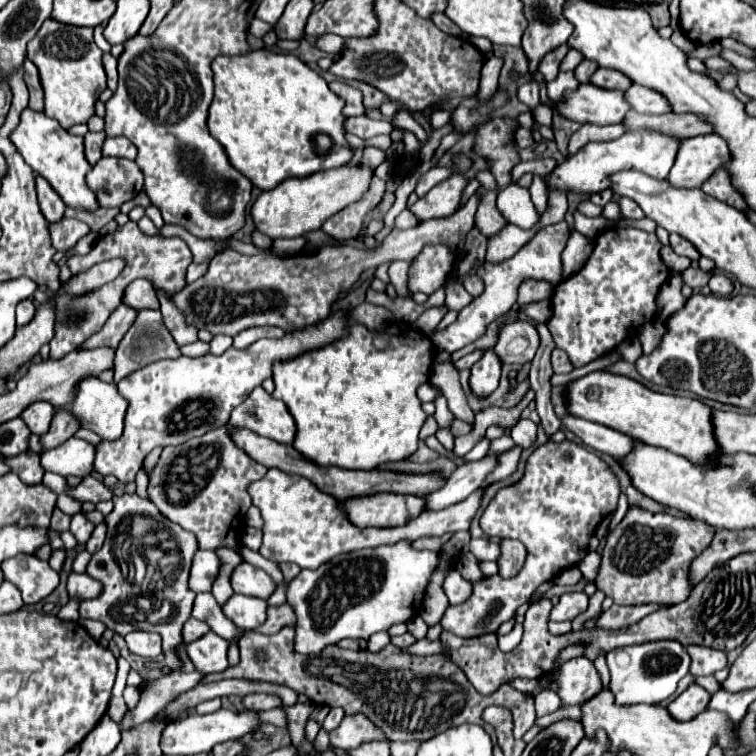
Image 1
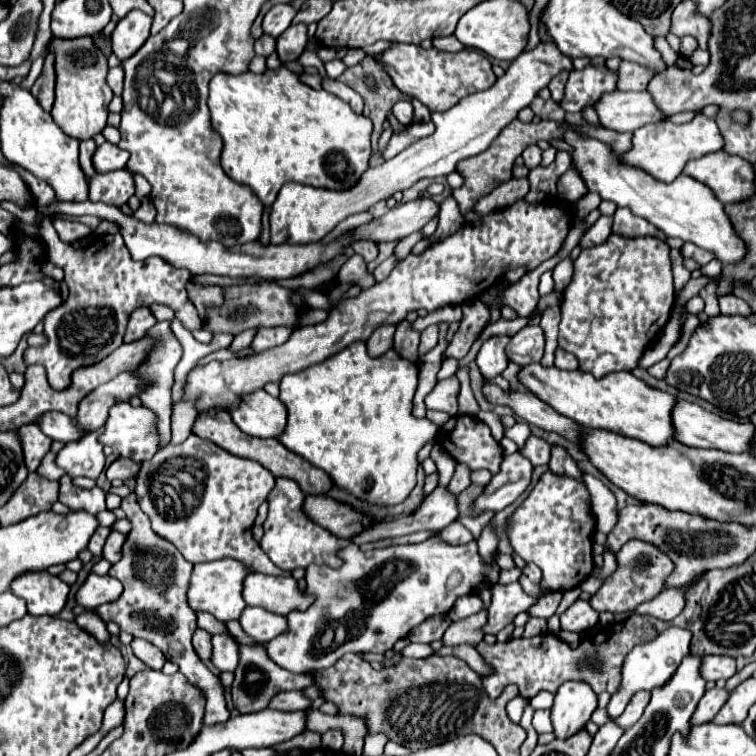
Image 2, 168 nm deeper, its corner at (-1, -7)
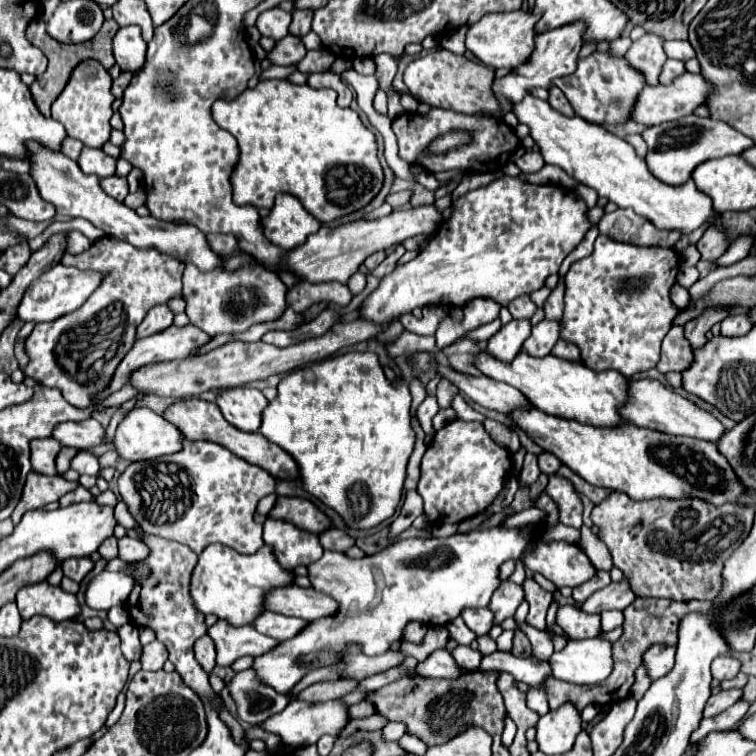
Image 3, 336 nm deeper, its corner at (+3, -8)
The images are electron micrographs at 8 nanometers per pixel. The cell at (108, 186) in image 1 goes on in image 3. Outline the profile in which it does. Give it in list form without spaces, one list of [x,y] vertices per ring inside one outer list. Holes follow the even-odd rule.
[[[109,176],[109,178],[101,178],[101,188],[115,200],[123,202],[127,196],[127,178],[121,176]]]

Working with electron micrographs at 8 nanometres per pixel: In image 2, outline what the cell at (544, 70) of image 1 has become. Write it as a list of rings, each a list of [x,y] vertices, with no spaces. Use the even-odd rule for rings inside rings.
[[[567,71],[565,73],[559,73],[551,83],[549,83],[549,91],[551,91],[551,97],[555,103],[563,101],[563,93],[565,93],[565,83],[567,83]]]

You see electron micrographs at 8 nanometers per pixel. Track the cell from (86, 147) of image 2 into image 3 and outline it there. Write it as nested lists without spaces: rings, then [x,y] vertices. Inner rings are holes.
[[[65,138],[65,142],[63,142],[63,154],[65,156],[69,156],[71,160],[79,160],[79,154],[81,154],[81,150],[83,150],[83,144],[79,142],[79,140],[73,140],[73,138]]]

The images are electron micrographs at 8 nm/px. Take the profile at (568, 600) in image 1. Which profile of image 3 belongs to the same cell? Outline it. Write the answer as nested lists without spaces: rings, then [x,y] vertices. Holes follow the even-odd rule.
[[[561,606],[557,612],[557,624],[569,634],[573,640],[595,638],[601,632],[599,614],[587,614],[579,606]]]

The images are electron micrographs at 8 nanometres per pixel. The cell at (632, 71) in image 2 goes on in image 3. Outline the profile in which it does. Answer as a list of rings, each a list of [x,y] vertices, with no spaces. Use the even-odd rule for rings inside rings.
[[[645,34],[641,40],[633,42],[629,52],[625,54],[629,66],[633,66],[637,72],[645,76],[645,84],[655,86],[657,78],[661,74],[661,68],[667,60],[667,54],[663,52],[663,38],[655,34]]]

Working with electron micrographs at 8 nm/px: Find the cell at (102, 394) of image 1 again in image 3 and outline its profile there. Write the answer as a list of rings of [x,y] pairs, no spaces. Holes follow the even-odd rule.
[[[133,408],[119,422],[115,438],[113,438],[113,446],[115,446],[115,452],[119,454],[119,458],[129,460],[129,462],[139,462],[139,460],[151,460],[151,458],[179,452],[181,438],[183,438],[183,434],[171,422],[167,422],[161,414],[155,414],[149,408]]]

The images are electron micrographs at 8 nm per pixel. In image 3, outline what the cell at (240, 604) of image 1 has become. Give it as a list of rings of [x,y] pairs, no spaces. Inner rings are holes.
[[[263,610],[253,622],[251,626],[261,632],[261,634],[267,634],[279,642],[283,640],[289,640],[293,638],[301,626],[305,626],[307,622],[303,622],[301,618],[291,618],[291,616],[283,616],[283,614],[277,614],[277,612],[269,612],[269,610]]]

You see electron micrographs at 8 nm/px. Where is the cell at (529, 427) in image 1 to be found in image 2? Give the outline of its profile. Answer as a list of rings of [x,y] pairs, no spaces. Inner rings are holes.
[[[535,435],[529,437],[527,445],[521,449],[521,453],[533,463],[533,465],[547,465],[551,459],[551,445]]]

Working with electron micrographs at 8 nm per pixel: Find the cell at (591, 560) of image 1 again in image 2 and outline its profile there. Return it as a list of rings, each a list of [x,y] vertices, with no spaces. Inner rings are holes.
[[[575,587],[573,589],[564,591],[561,602],[555,614],[560,616],[568,607],[570,607],[579,598],[581,592],[582,591],[580,587]]]

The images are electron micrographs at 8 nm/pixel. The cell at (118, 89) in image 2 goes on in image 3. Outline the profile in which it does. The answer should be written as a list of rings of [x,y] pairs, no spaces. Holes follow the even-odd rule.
[[[121,72],[119,74],[119,78],[115,78],[113,80],[113,86],[111,86],[111,92],[113,92],[113,96],[115,98],[121,98],[123,96],[123,92],[125,92],[125,88],[129,86],[129,80],[131,80],[131,72]]]

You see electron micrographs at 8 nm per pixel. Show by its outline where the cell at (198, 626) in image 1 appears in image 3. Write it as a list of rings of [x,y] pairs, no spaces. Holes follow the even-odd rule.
[[[205,634],[195,642],[195,658],[203,666],[205,672],[211,672],[215,666],[215,644],[211,638]]]

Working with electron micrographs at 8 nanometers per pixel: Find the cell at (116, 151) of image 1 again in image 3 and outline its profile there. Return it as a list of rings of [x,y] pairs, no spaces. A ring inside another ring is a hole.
[[[83,148],[83,154],[79,156],[77,164],[85,174],[95,174],[95,176],[103,178],[103,176],[115,174],[117,160],[113,156],[107,156],[99,148]]]

